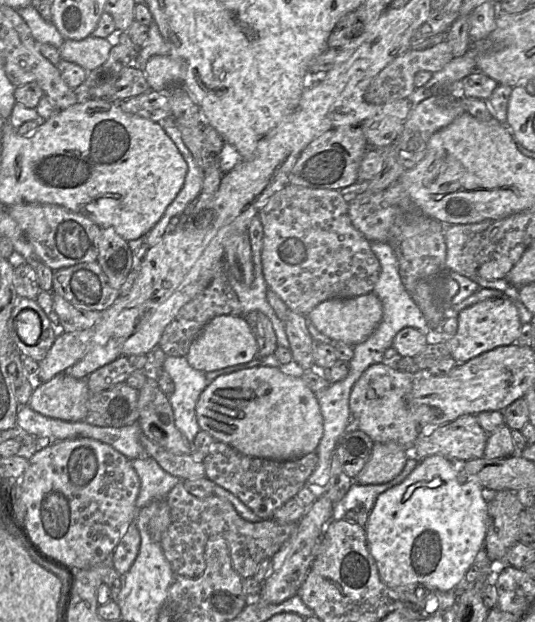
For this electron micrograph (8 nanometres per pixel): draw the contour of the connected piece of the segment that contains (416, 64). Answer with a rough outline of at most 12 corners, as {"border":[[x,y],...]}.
{"border":[[447,41],[409,49],[373,78],[364,99],[407,98],[419,71],[436,73],[454,56]]}

